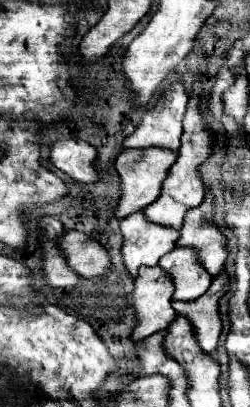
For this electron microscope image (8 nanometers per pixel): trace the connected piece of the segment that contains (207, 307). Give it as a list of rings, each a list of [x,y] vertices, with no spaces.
[[[221,272],[221,276],[217,276],[217,280],[211,282],[209,290],[205,292],[205,296],[201,296],[201,300],[193,300],[191,304],[173,302],[175,314],[183,316],[191,322],[195,340],[197,340],[201,352],[207,356],[215,352],[221,328],[223,328],[219,310],[217,310],[217,300],[223,296],[227,286],[229,286],[229,280],[227,280],[225,272]]]

